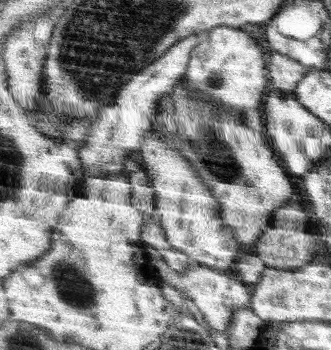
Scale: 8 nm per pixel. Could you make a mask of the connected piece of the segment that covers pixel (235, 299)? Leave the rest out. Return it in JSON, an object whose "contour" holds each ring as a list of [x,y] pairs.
{"contour":[[[148,245],[148,252],[153,258],[155,269],[159,271],[158,274],[162,277],[163,282],[173,285],[182,293],[188,293],[199,306],[205,321],[211,328],[227,332],[233,323],[236,311],[252,307],[252,299],[254,298],[253,286],[247,285],[243,281],[237,281],[237,279],[231,279],[229,275],[225,275],[223,270],[195,263],[194,267],[190,270],[180,272],[171,267],[170,263],[167,263],[167,260],[164,258],[164,255],[153,246]]]}

